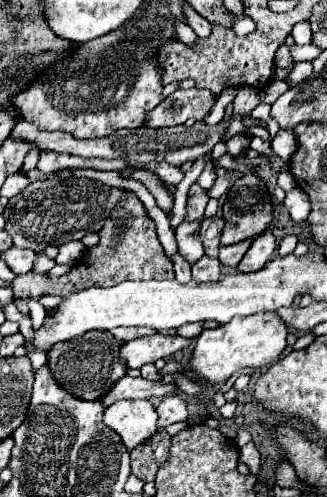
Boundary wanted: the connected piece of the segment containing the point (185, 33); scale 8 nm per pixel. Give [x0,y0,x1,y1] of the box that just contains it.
[174,21,196,45]

